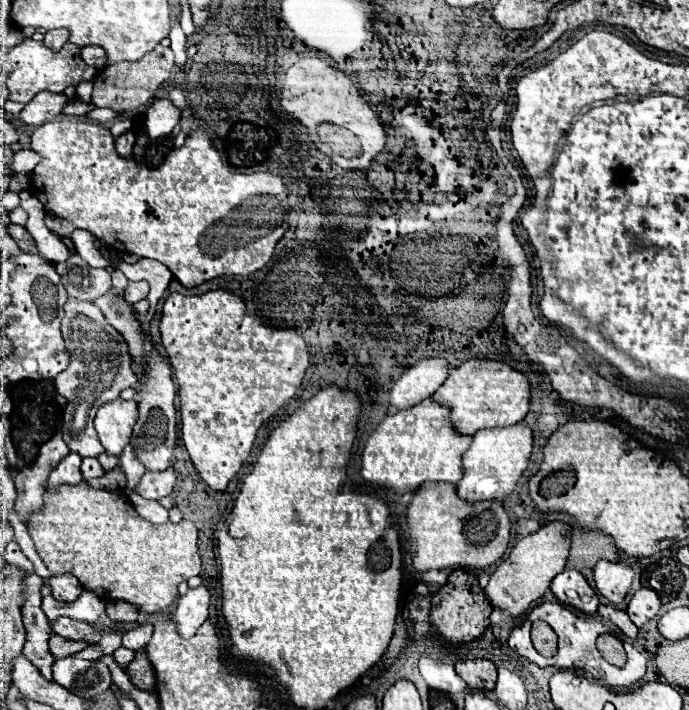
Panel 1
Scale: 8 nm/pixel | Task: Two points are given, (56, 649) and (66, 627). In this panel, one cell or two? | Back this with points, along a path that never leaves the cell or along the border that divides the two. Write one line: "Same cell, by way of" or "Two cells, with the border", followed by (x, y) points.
Two cells, with the border (53, 632), (56, 633), (56, 635), (65, 637), (66, 639), (71, 639), (74, 641), (85, 640), (88, 645)

